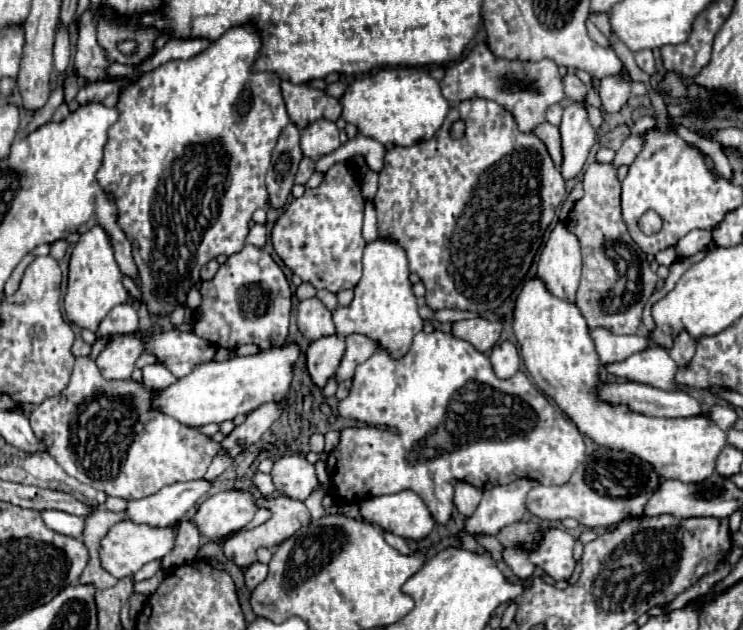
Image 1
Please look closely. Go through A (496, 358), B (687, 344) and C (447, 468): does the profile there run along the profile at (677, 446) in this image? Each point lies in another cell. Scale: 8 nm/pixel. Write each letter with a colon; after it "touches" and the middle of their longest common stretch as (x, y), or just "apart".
A: touches (519, 352)
B: apart
C: touches (553, 403)

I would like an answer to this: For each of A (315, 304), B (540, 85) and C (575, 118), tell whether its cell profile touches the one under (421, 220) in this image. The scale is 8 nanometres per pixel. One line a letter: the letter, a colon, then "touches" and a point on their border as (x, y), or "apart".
A: apart
B: touches (500, 107)
C: touches (562, 176)

